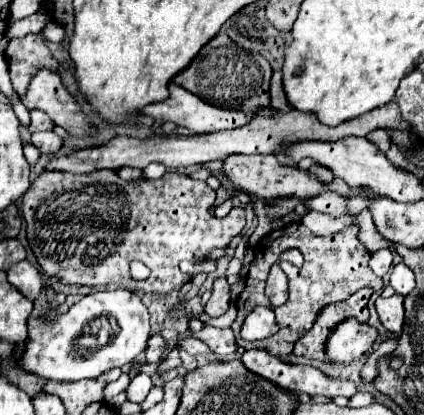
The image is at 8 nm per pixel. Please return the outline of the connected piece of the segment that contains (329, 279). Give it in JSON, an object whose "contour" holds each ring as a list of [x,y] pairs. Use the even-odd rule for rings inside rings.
{"contour":[[[293,223],[293,225],[285,225],[281,229],[271,231],[267,237],[263,237],[257,245],[255,245],[255,261],[251,263],[251,269],[247,273],[247,281],[245,281],[245,289],[237,299],[237,319],[233,323],[233,331],[237,337],[237,345],[245,347],[247,341],[241,339],[239,329],[245,321],[245,317],[259,305],[263,307],[271,307],[267,297],[265,297],[265,279],[267,279],[267,271],[269,267],[279,259],[281,251],[297,247],[305,253],[305,263],[298,270],[292,270],[292,278],[289,279],[289,298],[283,307],[273,307],[275,315],[277,315],[277,325],[279,325],[279,333],[275,333],[273,337],[267,337],[263,341],[253,343],[253,347],[259,349],[267,349],[273,355],[289,355],[293,351],[295,341],[305,335],[305,331],[309,331],[309,327],[313,325],[317,313],[329,305],[329,303],[339,303],[345,301],[349,295],[353,295],[357,289],[361,287],[371,287],[373,291],[379,291],[383,287],[381,277],[377,277],[371,267],[369,267],[369,253],[365,251],[365,247],[359,243],[357,239],[357,229],[345,229],[343,233],[335,233],[329,237],[317,237],[313,235],[307,227],[303,227],[301,223]]]}

